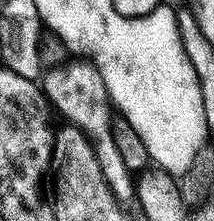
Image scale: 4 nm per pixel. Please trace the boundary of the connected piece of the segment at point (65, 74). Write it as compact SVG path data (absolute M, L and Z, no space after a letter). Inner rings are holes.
M82 58L71 60L72 62L56 66L43 75L40 84L42 93L48 99L49 105L59 115L61 113L69 125L88 136L94 148L94 154L98 157L98 164L101 165L102 176L106 177L107 186L111 188L117 199L126 202L135 193L135 181L132 172L123 163L118 148L115 147L112 128L114 110L105 81L102 80L101 73L91 62Z

